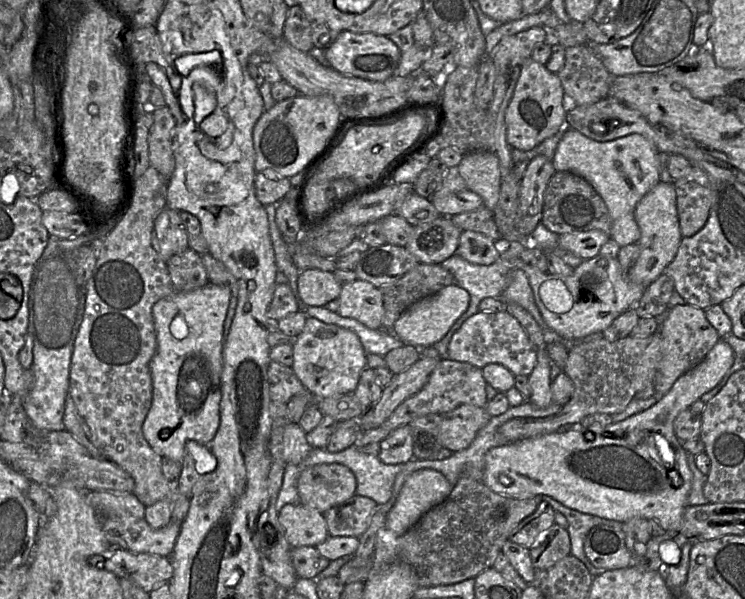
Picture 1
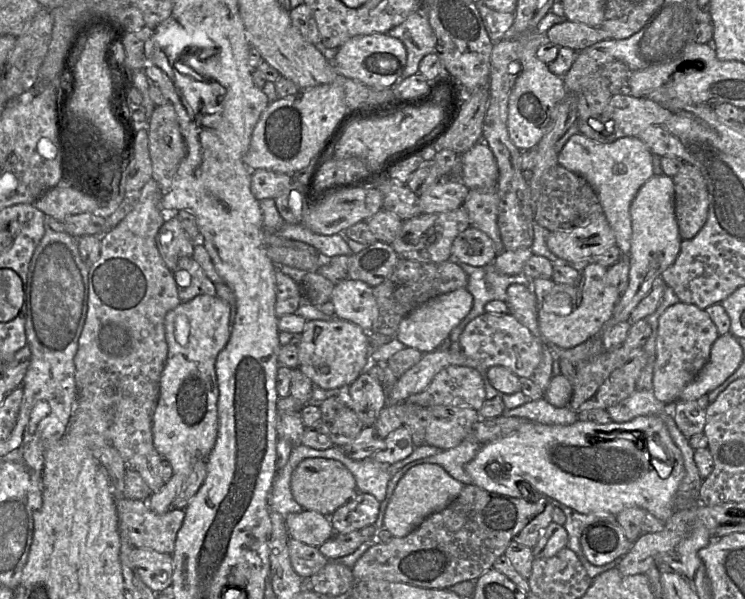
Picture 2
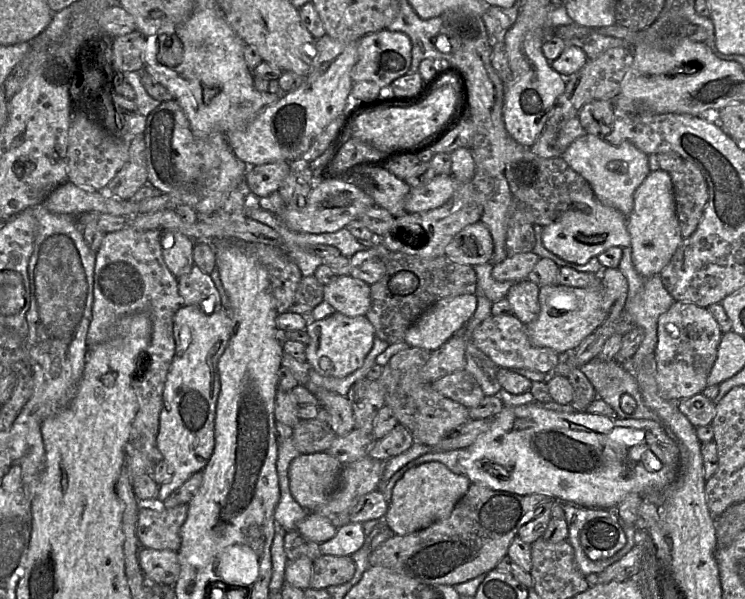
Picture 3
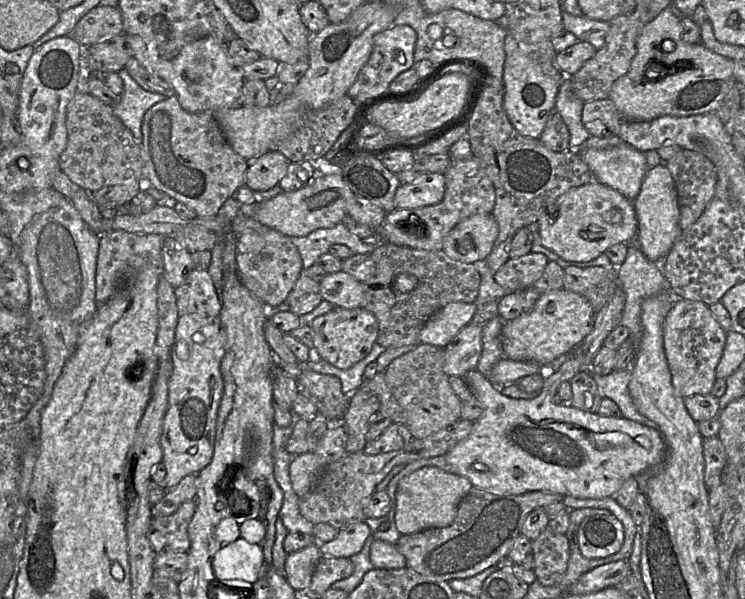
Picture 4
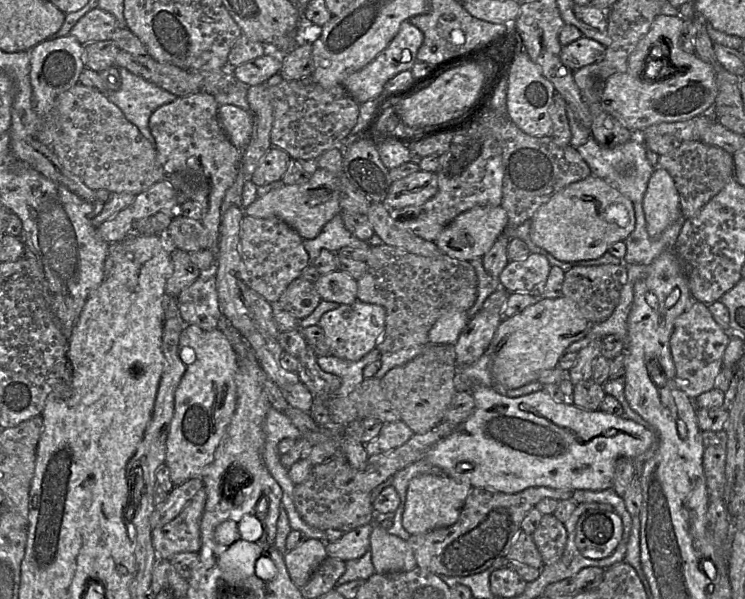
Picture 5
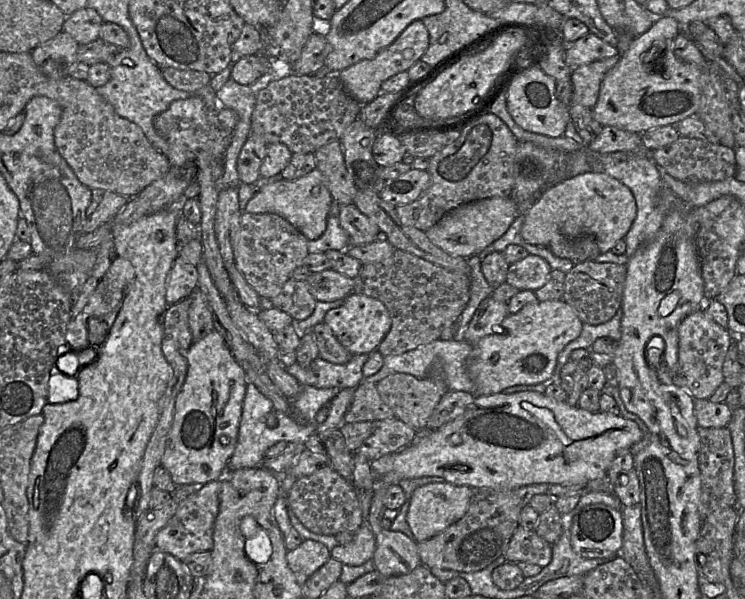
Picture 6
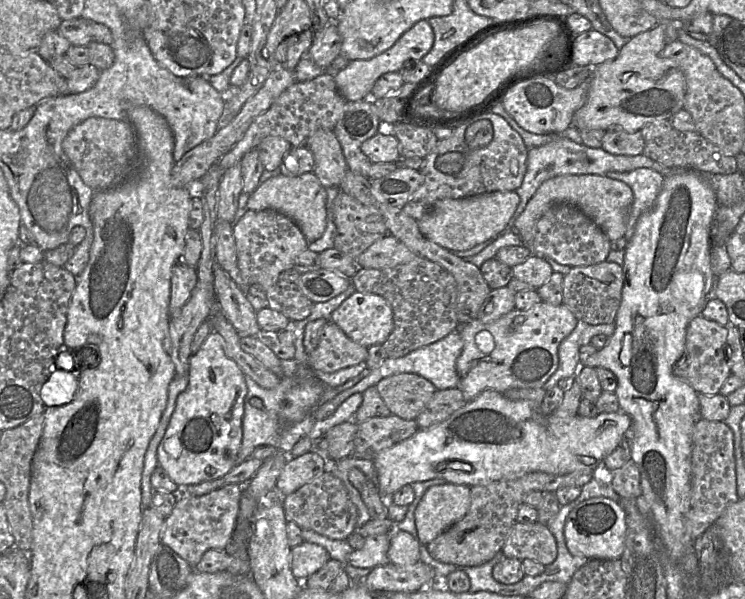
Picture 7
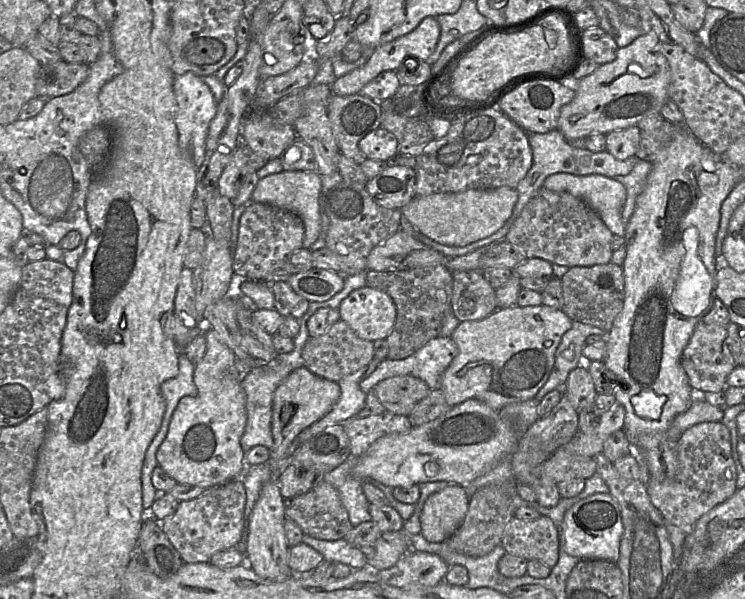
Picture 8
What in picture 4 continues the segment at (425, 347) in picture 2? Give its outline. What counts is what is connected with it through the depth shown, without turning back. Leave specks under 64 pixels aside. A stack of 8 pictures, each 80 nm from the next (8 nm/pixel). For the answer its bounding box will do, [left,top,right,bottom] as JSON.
[419,302,478,348]

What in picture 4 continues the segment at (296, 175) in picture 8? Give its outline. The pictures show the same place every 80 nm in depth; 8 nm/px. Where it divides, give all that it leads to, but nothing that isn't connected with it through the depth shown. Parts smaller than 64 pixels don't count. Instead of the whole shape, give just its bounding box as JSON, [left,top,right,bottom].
[254,168,354,237]

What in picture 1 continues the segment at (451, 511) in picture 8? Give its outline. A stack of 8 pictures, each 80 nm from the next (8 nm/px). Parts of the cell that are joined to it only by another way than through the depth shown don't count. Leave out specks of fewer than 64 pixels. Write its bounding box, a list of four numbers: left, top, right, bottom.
[385,469,453,535]

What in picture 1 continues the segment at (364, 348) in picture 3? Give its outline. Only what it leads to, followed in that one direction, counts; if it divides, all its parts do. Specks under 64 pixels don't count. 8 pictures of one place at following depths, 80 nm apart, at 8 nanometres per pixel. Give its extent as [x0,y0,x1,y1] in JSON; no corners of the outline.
[291,317,367,399]

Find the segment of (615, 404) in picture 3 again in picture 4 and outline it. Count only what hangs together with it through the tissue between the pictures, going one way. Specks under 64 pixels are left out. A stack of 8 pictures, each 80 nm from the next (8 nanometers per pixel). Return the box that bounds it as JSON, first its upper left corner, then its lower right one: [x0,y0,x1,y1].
[592,369,658,429]

